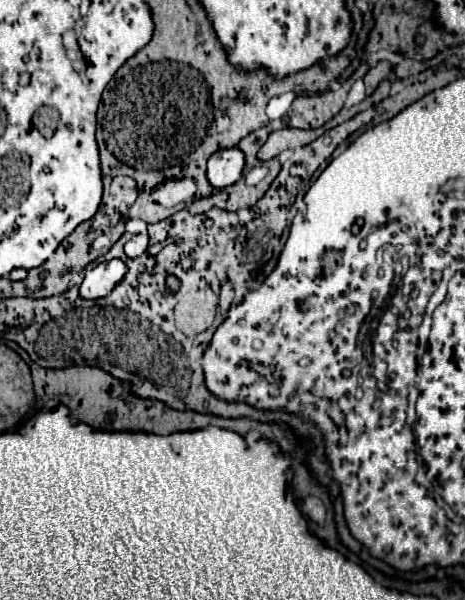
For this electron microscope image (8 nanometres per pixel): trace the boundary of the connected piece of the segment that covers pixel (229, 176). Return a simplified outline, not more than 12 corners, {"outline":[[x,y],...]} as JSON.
{"outline":[[221,149],[207,161],[207,179],[215,189],[241,179],[245,155]]}

